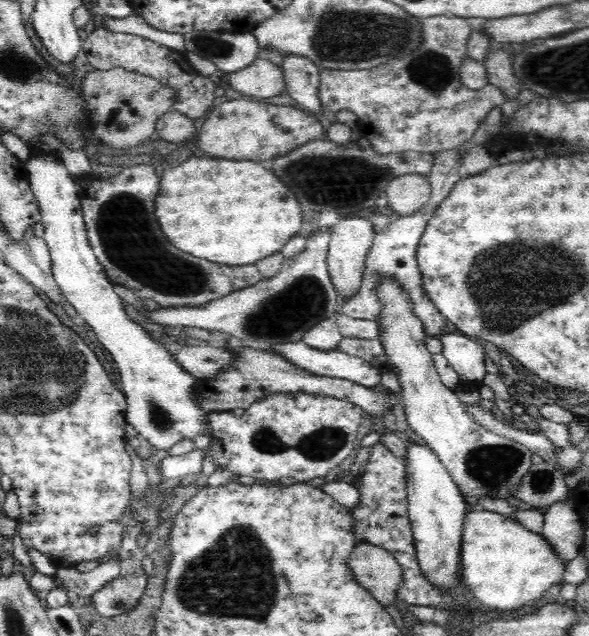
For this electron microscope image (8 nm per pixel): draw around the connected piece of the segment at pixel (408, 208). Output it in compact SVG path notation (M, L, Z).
M408 173L394 178L386 187L386 205L402 217L412 215L430 201L431 187L427 177Z

